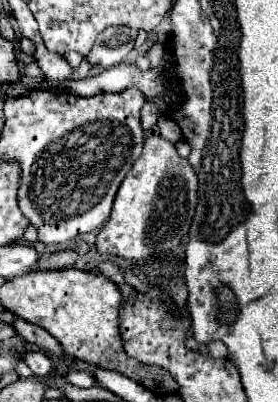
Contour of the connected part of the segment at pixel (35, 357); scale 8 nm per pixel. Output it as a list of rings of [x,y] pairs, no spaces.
[[[27,353],[23,359],[25,359],[25,363],[29,365],[29,369],[31,369],[35,375],[39,375],[39,377],[49,375],[51,369],[53,369],[53,365],[49,363],[49,359],[47,359],[43,353]]]

